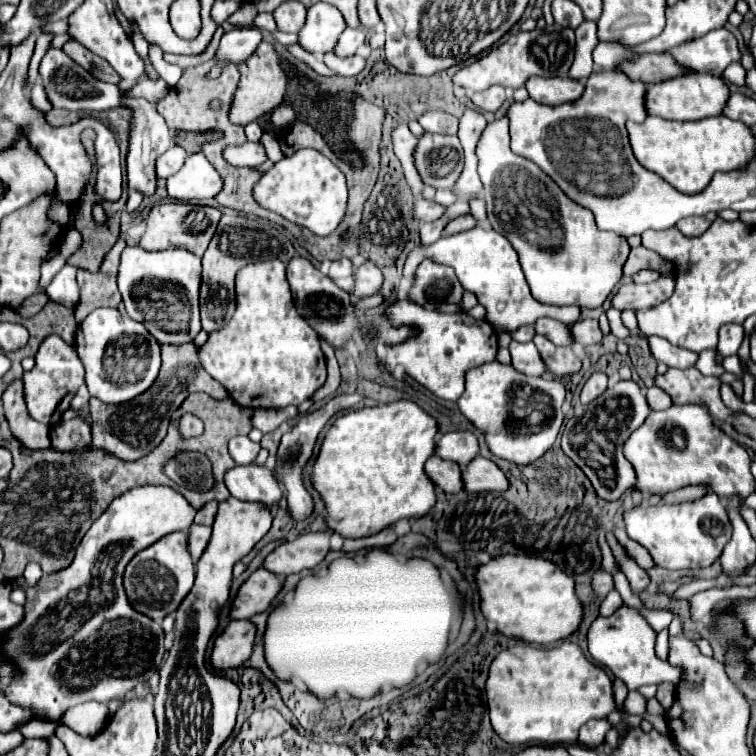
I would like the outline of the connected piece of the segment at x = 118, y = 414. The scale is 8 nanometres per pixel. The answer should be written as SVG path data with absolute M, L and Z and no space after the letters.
M160 345L162 351L162 367L156 383L144 395L130 399L128 403L110 405L100 399L90 399L90 415L92 415L92 445L94 449L106 449L120 457L122 461L136 461L148 455L166 435L170 415L182 405L182 401L196 391L204 391L214 399L224 399L228 393L212 375L200 367L198 347L196 345Z

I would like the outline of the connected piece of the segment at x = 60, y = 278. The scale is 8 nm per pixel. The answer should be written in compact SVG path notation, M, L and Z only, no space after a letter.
M64 265L64 269L48 285L46 295L56 303L64 303L70 309L74 309L76 303L80 301L80 291L76 285L76 267Z

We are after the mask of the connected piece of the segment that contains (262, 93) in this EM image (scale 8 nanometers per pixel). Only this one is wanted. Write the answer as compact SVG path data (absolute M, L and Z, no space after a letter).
M268 41L260 43L256 53L240 65L240 85L238 85L238 91L232 101L230 121L236 125L248 125L248 123L256 121L258 117L270 113L272 109L276 109L282 103L286 85L288 85L288 79L280 67L280 59L278 59L274 43L268 43Z

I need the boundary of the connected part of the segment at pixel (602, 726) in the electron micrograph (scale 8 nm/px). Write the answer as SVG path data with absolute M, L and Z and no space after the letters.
M592 719L588 721L582 729L580 729L580 737L578 737L578 743L584 745L584 747L598 747L604 743L604 735L608 733L610 725L606 719Z

